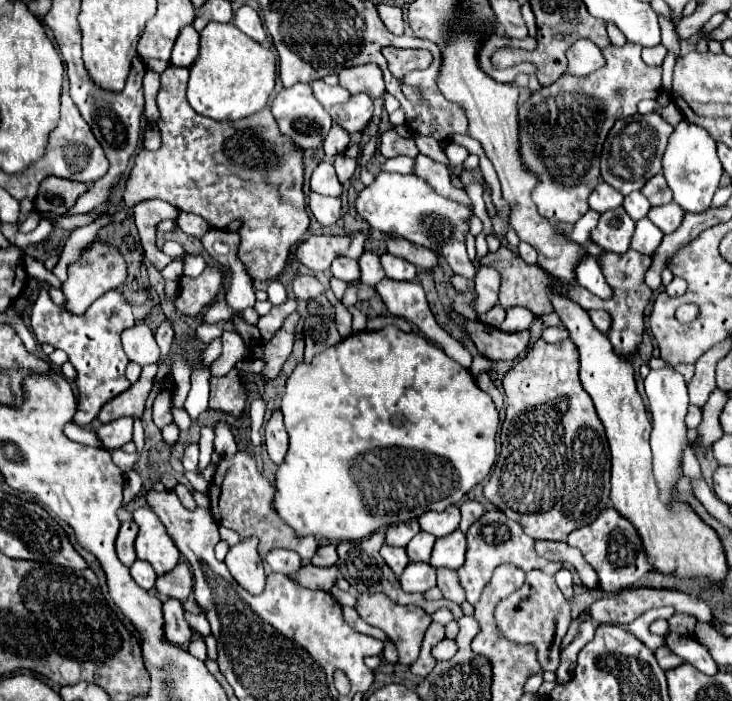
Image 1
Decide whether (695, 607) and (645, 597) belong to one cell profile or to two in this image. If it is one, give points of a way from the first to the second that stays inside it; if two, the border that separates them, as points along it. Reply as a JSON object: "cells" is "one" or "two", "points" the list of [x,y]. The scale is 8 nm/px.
{"cells":"one","points":[[677,599]]}

